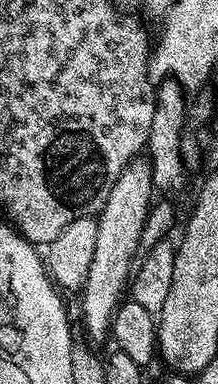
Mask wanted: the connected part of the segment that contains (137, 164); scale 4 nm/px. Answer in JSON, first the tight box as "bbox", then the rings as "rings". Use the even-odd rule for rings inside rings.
{"bbox":[80,157,156,343],"rings":[[[135,157],[120,173],[116,185],[112,185],[112,193],[108,193],[104,209],[96,216],[96,253],[92,253],[92,265],[88,267],[88,277],[80,289],[80,296],[82,295],[82,323],[86,326],[87,333],[98,343],[105,339],[107,342],[114,310],[123,302],[139,254],[140,233],[155,198],[153,195],[156,195],[154,170],[145,158]]]}

